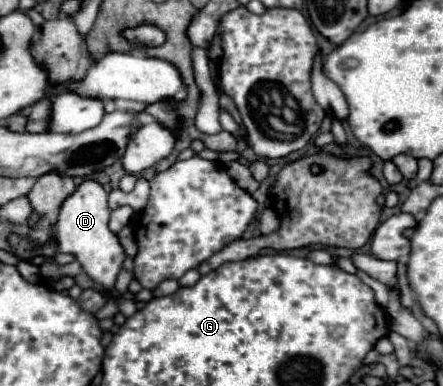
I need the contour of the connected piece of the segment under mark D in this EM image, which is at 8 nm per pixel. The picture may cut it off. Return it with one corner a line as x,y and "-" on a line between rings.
86,180
78,186
78,190
66,198
66,206
62,206
62,214
58,214
57,222
54,225
54,234
58,246
62,246
62,252
72,254
82,270
102,286
102,290
112,292
116,278
122,270
122,264
126,260
126,252
114,232
108,228
110,208
108,208
108,194
104,188
94,182

